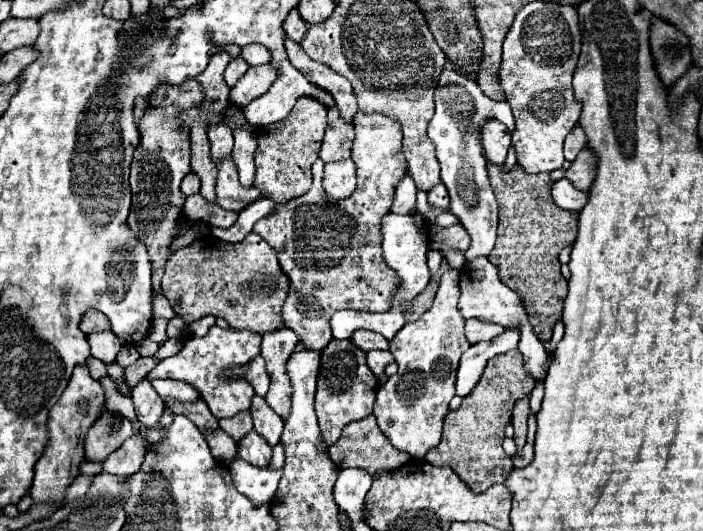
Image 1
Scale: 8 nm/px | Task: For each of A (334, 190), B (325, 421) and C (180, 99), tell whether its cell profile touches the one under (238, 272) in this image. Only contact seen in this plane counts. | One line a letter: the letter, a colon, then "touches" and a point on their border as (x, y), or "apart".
A: apart
B: apart
C: touches (161, 289)

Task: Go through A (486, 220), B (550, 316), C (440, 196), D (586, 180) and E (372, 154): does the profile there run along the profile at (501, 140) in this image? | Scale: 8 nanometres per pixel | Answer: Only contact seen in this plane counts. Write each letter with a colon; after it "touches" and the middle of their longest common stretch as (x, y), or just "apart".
A: touches (483, 125)
B: touches (494, 162)
C: apart
D: apart
E: apart

